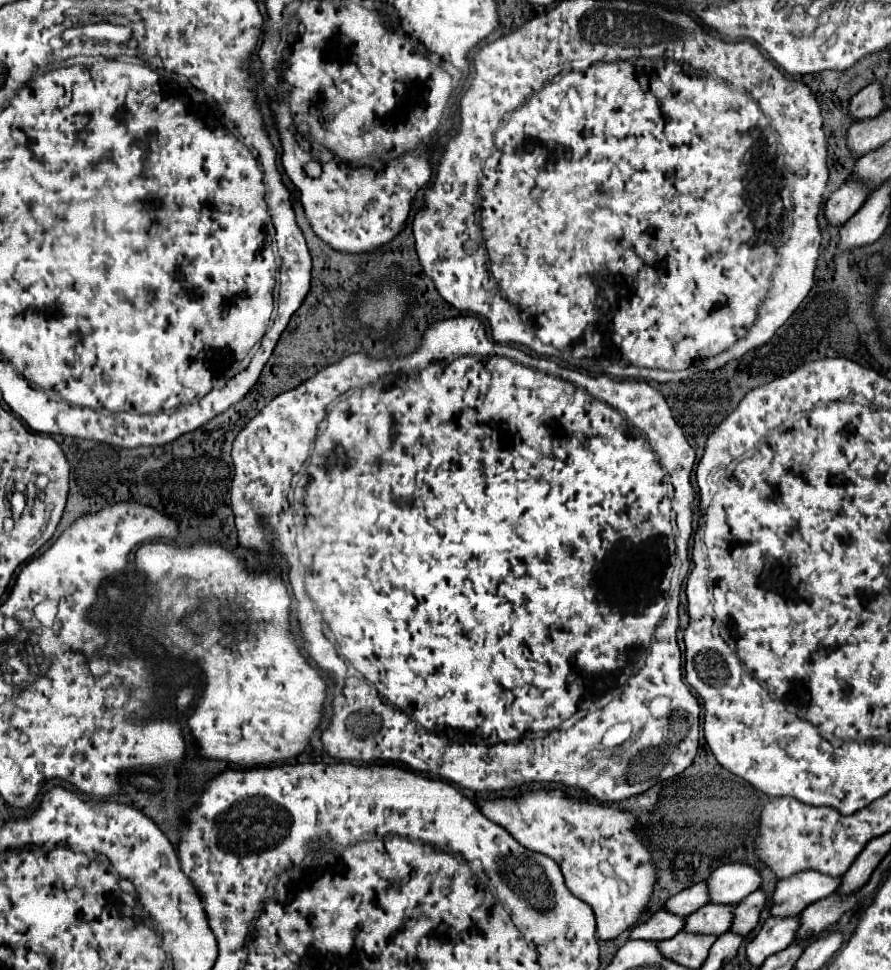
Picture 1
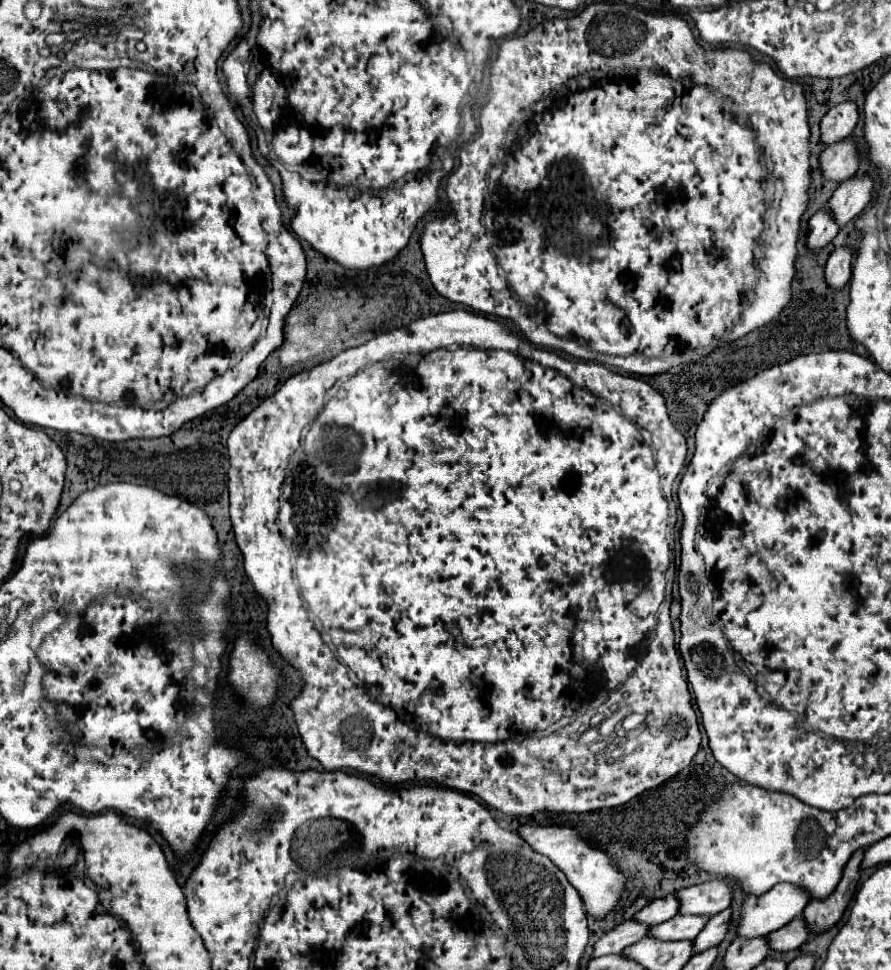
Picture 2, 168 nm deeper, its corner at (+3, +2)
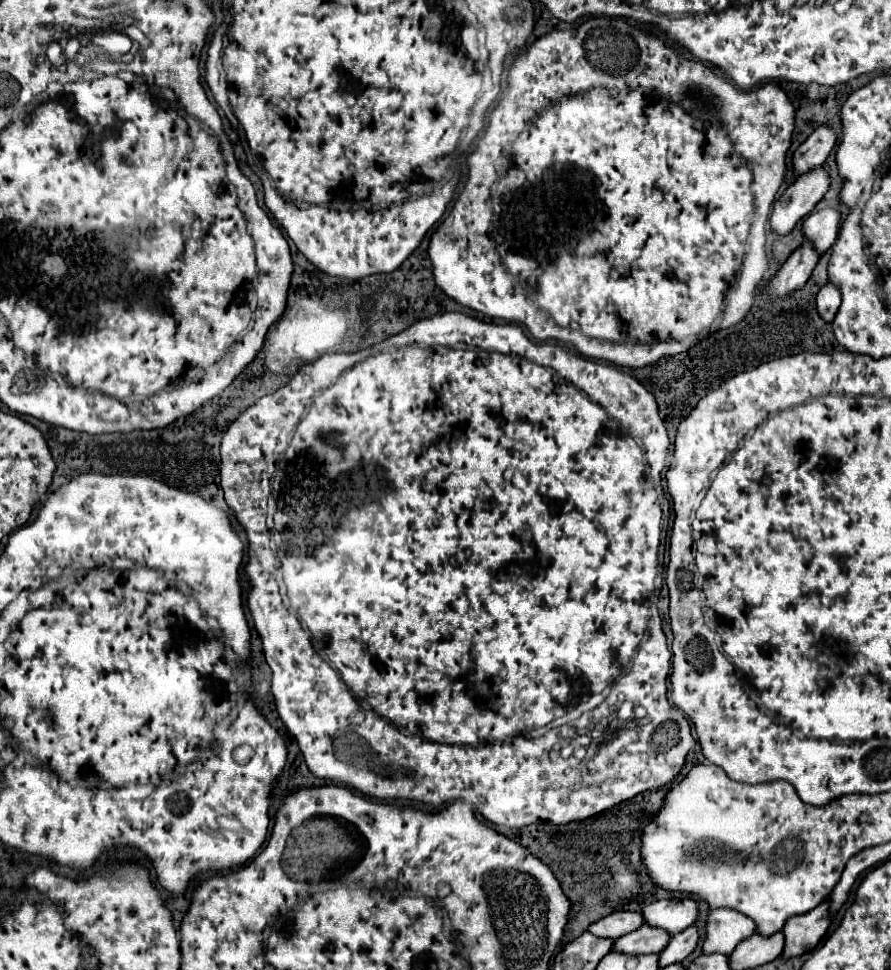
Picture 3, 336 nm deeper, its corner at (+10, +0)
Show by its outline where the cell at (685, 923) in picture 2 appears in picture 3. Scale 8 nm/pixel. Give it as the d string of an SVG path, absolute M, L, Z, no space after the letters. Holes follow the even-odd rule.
M640 926L638 930L620 936L612 944L612 952L624 952L624 954L658 954L662 946L670 940L670 934L664 930L654 930L652 926Z

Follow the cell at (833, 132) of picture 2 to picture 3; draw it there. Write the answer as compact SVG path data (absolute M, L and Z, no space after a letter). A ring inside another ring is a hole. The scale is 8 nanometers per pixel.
M828 126L816 128L806 142L802 142L796 152L792 154L792 168L796 176L806 174L806 170L814 170L816 166L822 166L830 154L830 150L836 144L836 134Z

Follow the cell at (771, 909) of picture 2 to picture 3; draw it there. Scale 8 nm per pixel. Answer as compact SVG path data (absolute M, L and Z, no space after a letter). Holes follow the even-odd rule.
M712 910L706 920L706 934L702 938L704 954L730 954L738 942L754 934L754 922L736 910Z

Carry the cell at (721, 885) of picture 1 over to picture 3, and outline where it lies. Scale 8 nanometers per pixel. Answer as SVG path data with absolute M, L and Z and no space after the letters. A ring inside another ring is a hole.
M664 898L648 904L642 910L644 924L652 928L662 928L670 934L678 934L694 924L698 916L698 904L692 898Z

